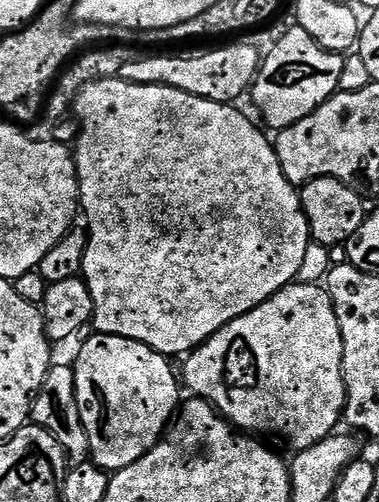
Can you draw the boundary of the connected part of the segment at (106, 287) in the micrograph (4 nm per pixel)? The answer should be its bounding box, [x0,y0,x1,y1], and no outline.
[74,77,314,357]

